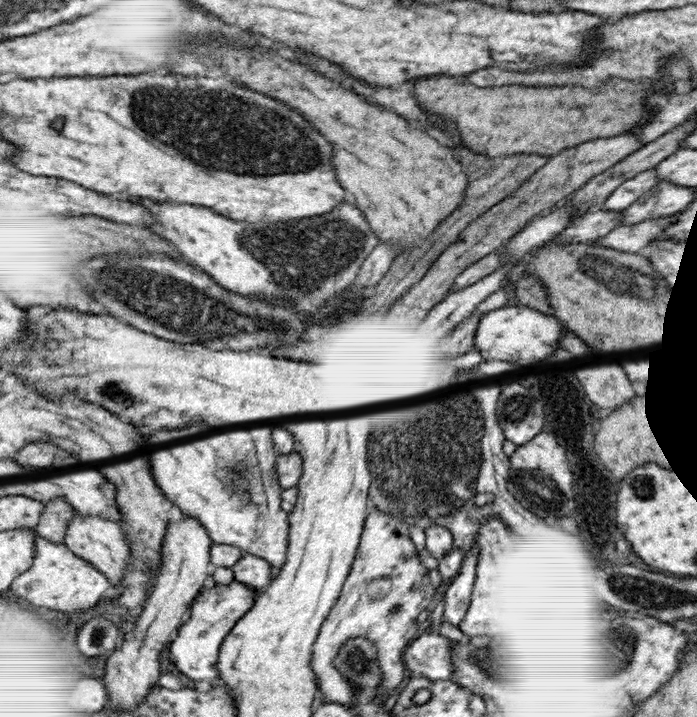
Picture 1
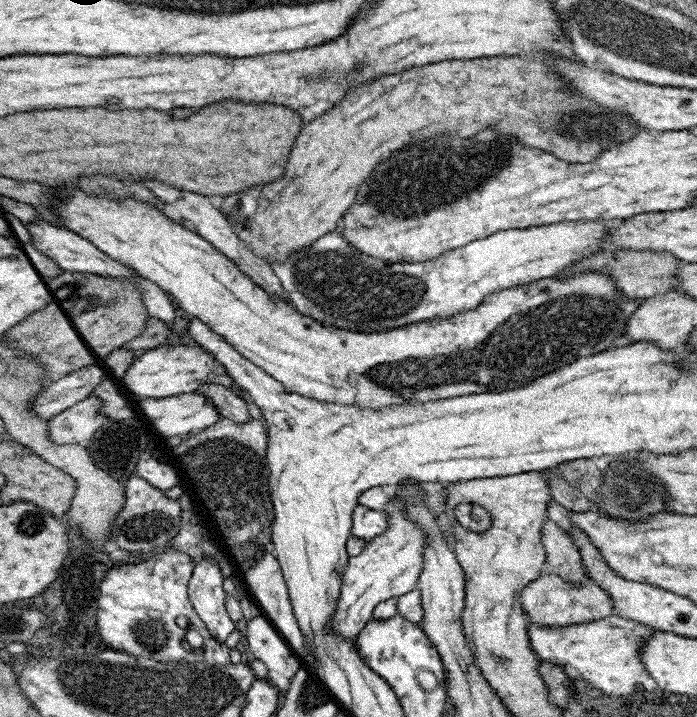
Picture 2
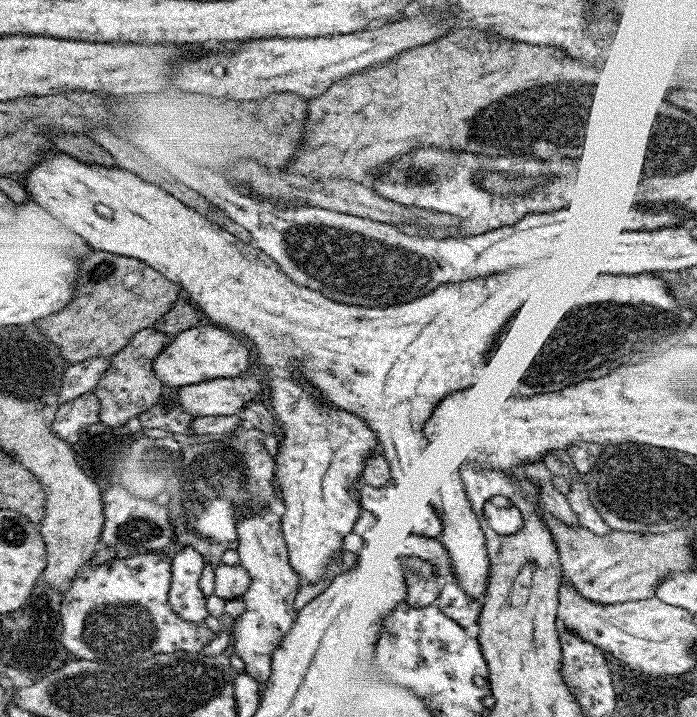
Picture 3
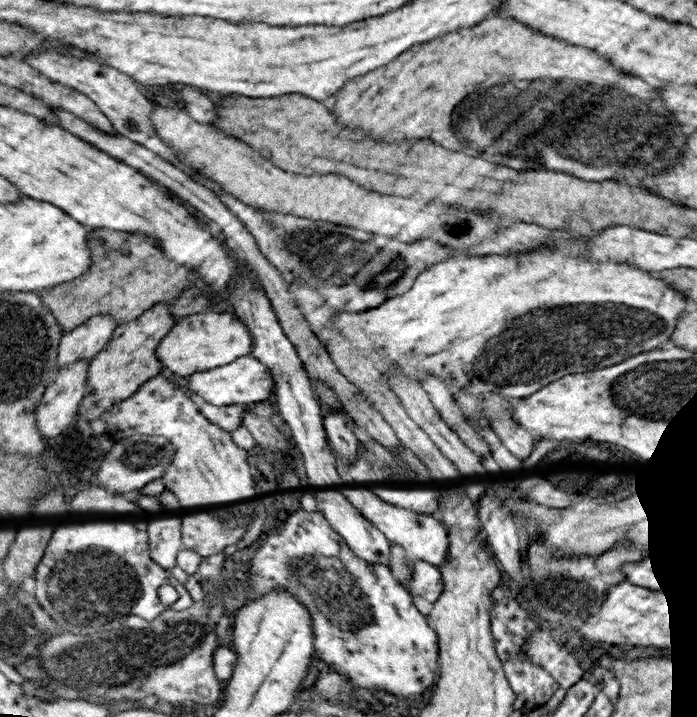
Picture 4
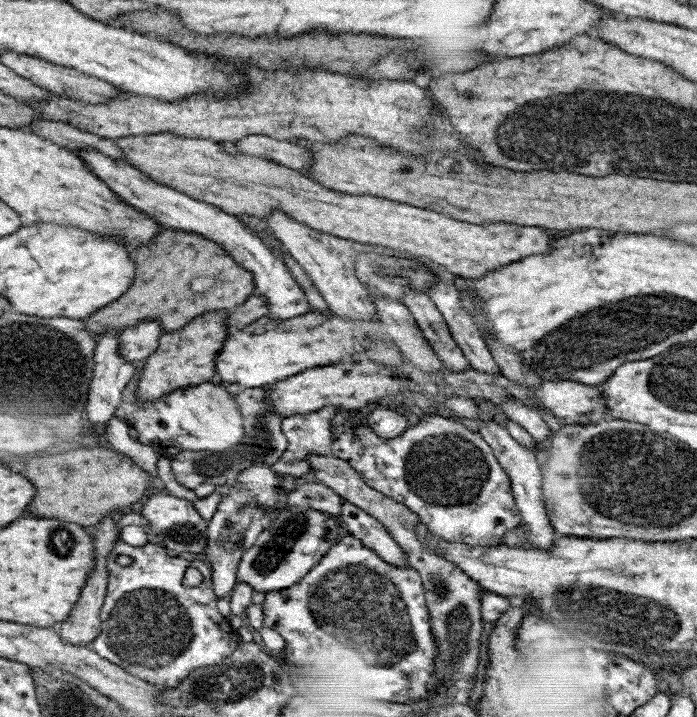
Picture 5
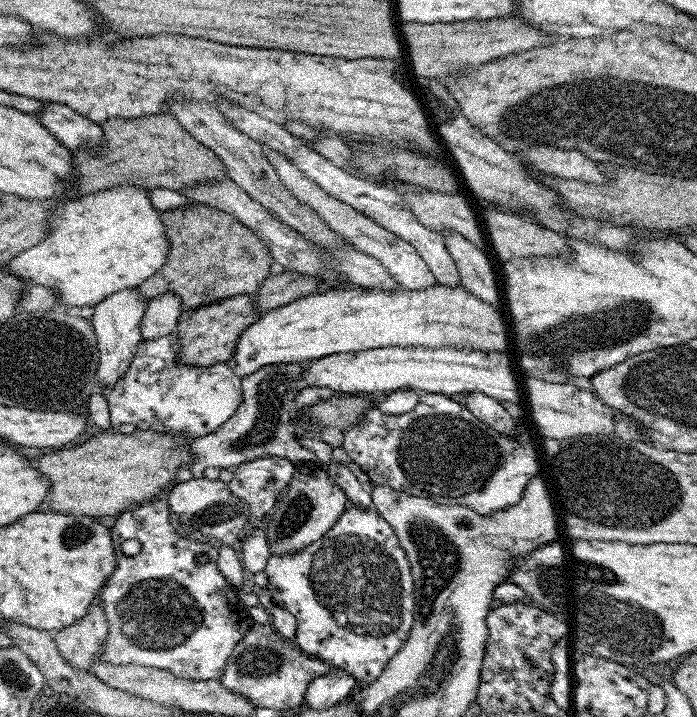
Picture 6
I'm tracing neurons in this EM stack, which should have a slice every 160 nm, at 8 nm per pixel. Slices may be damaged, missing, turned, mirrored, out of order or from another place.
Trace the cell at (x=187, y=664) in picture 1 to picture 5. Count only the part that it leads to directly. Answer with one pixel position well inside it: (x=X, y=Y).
(x=353, y=617)

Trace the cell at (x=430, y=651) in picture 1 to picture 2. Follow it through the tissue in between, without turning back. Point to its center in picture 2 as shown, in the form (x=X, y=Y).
(x=260, y=703)

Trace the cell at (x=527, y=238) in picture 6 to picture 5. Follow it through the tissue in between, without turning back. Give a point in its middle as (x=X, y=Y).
(x=239, y=184)

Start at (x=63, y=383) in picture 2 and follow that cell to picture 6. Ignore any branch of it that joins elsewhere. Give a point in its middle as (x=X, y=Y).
(x=160, y=318)

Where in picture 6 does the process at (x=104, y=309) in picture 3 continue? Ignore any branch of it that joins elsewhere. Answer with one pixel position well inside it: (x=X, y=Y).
(x=210, y=256)

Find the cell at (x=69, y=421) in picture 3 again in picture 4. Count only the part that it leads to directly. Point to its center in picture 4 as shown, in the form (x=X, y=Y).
(x=59, y=404)

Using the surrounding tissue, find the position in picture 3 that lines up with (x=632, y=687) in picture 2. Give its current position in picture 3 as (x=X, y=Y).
(x=643, y=671)

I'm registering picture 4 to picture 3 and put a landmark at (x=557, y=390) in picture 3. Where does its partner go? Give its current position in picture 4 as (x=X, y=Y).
(x=502, y=391)

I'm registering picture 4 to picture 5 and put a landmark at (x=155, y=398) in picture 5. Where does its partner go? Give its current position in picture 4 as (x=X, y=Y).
(x=120, y=385)

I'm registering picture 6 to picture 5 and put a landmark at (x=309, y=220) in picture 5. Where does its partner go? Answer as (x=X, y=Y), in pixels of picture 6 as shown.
(x=308, y=207)

